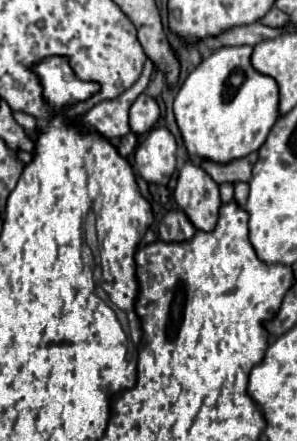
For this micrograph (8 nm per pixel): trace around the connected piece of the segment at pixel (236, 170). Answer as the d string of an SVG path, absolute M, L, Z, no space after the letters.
M251 153L239 161L233 161L229 165L217 165L211 161L201 161L201 167L217 185L223 183L249 183L251 181L251 167L257 161L257 153Z

